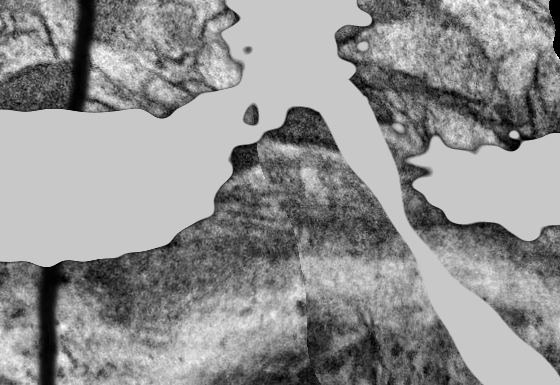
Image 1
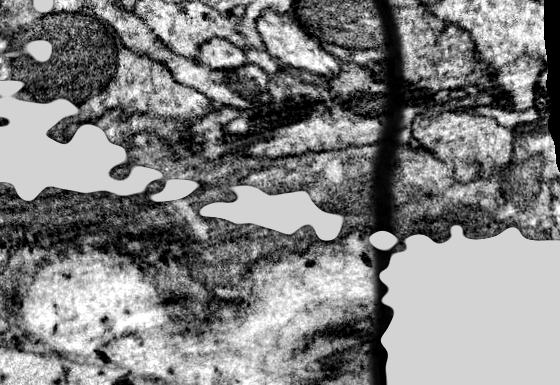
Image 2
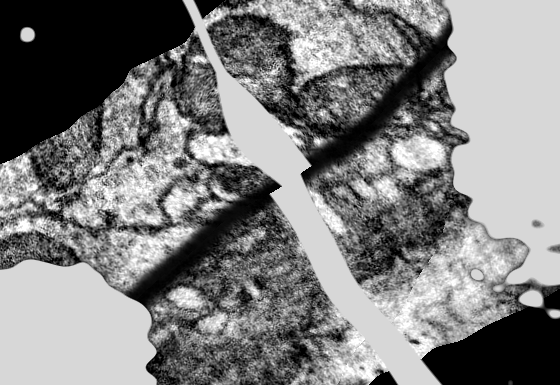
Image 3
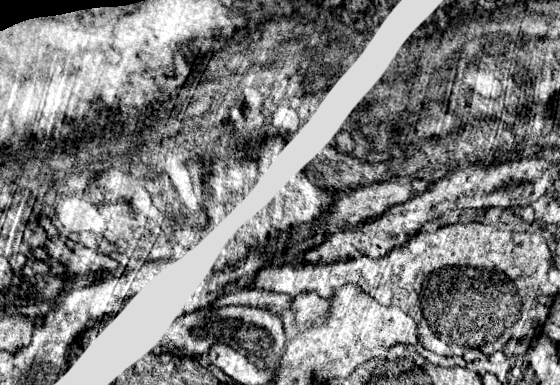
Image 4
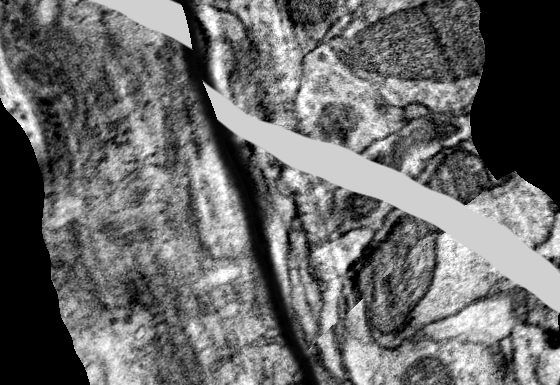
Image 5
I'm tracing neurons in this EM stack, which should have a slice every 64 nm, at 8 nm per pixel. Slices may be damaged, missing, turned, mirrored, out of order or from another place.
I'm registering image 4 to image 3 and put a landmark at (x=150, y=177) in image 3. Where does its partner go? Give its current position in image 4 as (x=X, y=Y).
(x=329, y=349)

